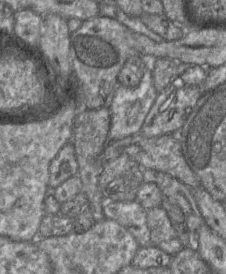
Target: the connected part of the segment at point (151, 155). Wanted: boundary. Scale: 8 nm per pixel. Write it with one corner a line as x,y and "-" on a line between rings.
140,134
107,142
102,152
103,165
121,154
127,154
143,169
169,174
189,188
200,187
200,181
186,162
177,134
146,138

